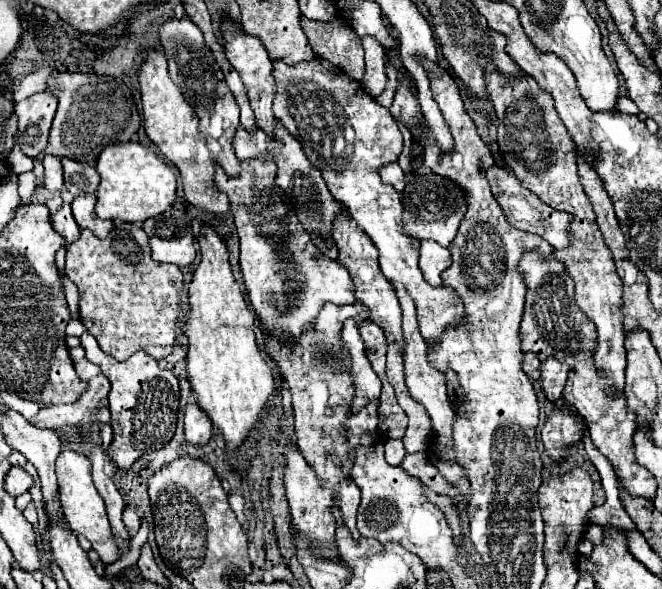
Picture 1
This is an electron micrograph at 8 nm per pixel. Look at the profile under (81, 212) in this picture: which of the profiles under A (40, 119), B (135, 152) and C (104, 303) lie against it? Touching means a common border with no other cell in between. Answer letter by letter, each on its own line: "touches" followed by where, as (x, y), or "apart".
A: apart
B: touches (97, 214)
C: touches (96, 234)

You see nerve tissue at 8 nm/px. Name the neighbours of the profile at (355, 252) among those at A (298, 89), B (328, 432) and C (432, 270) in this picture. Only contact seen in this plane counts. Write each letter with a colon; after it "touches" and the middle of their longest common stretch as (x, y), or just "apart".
A: touches (373, 244)
B: touches (365, 308)
C: apart

